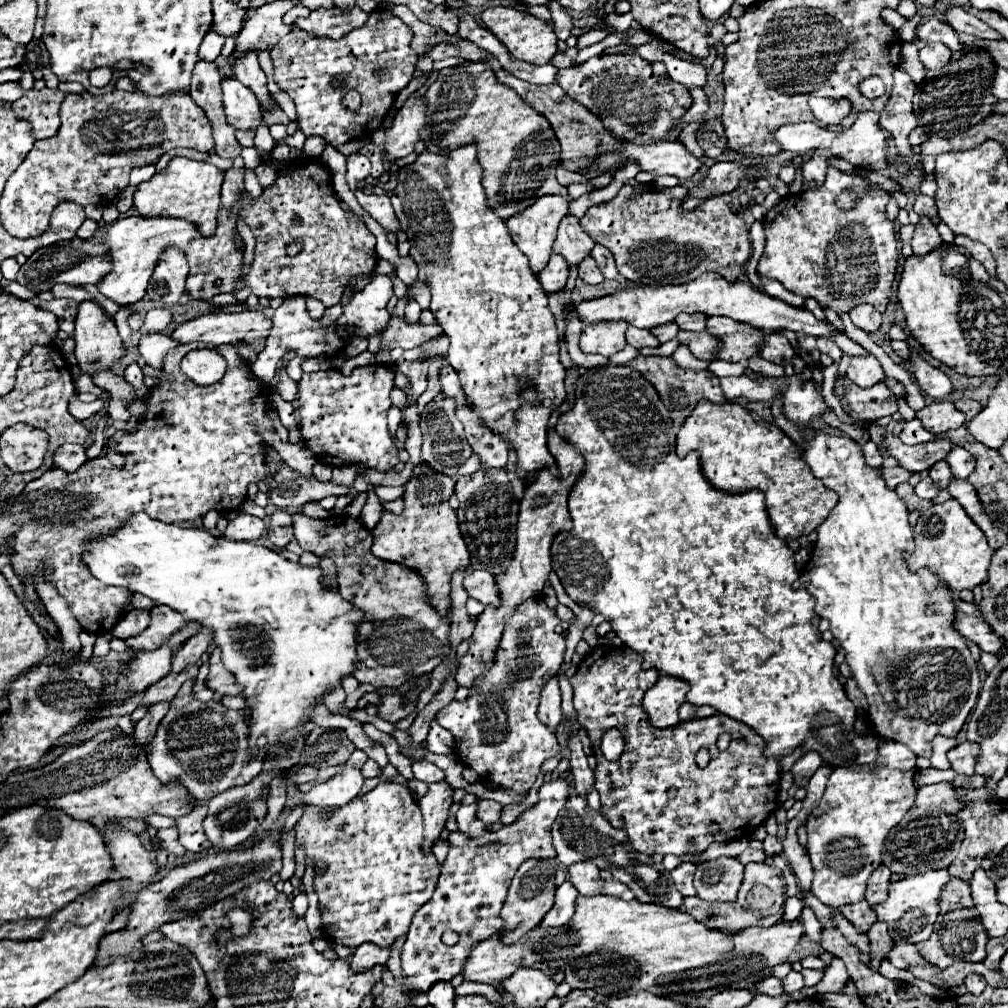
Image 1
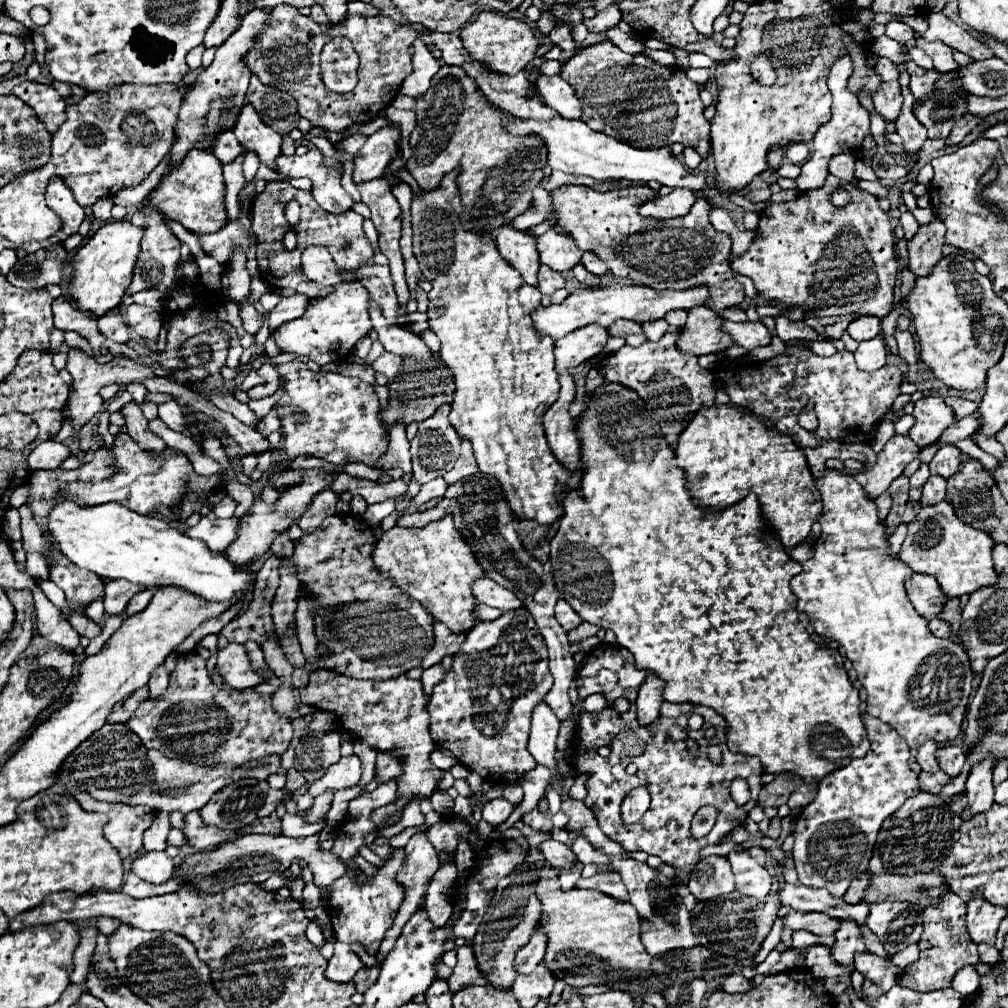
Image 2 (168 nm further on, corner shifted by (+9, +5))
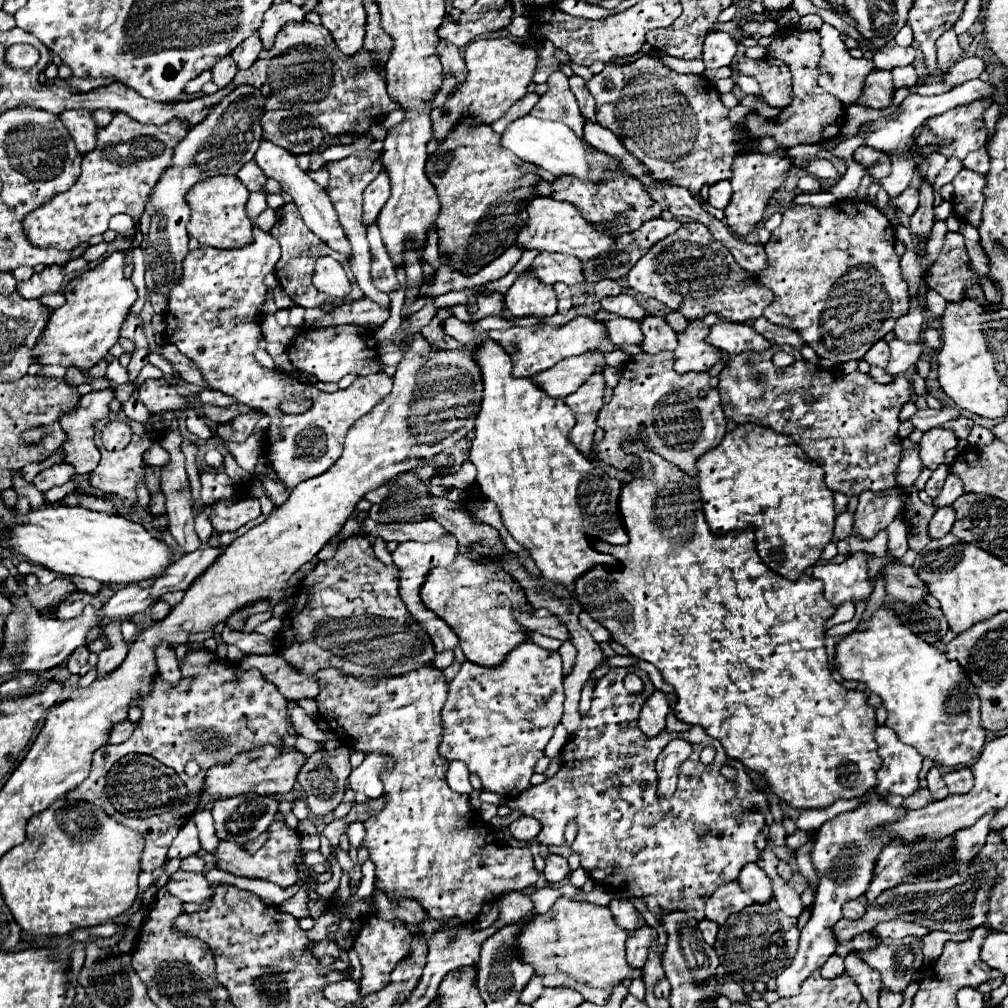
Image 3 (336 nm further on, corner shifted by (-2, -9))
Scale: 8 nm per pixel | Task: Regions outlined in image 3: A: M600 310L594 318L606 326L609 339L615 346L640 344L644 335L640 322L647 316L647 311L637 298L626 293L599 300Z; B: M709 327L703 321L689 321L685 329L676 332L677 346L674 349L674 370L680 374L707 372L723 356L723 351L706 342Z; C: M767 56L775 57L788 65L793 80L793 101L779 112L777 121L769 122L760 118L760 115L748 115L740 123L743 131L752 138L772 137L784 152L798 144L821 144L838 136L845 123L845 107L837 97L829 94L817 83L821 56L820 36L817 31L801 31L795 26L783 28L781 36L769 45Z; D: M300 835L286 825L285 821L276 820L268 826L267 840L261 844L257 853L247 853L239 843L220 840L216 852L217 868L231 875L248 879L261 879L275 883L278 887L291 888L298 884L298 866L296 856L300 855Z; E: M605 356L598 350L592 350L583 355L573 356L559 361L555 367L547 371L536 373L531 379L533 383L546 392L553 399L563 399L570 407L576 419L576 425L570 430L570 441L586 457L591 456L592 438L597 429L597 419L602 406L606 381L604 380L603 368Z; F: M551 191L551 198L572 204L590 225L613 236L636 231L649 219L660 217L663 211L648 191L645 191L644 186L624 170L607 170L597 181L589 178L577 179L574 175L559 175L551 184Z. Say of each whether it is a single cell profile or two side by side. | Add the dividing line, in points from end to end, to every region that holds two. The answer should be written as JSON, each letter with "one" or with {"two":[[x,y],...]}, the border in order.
{"A":{"two":[[600,308],[616,312],[639,322]]},"B":"one","C":"one","D":"one","E":{"two":[[603,367],[599,365],[583,383],[563,399]]},"F":"one"}

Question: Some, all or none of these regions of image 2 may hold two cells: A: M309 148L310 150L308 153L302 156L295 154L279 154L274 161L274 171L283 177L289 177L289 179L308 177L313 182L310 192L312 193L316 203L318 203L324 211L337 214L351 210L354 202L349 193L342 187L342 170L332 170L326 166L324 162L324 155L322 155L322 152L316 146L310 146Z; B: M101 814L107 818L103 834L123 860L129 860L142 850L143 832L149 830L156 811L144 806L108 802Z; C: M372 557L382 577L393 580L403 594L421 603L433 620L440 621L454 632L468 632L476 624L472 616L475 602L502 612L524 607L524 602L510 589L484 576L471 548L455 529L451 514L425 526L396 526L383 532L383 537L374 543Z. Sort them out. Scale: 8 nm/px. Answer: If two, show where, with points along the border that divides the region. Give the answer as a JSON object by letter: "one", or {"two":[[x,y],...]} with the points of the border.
{"A":"one","B":"one","C":{"two":[[483,576],[479,576],[470,585],[472,597],[476,601]]}}

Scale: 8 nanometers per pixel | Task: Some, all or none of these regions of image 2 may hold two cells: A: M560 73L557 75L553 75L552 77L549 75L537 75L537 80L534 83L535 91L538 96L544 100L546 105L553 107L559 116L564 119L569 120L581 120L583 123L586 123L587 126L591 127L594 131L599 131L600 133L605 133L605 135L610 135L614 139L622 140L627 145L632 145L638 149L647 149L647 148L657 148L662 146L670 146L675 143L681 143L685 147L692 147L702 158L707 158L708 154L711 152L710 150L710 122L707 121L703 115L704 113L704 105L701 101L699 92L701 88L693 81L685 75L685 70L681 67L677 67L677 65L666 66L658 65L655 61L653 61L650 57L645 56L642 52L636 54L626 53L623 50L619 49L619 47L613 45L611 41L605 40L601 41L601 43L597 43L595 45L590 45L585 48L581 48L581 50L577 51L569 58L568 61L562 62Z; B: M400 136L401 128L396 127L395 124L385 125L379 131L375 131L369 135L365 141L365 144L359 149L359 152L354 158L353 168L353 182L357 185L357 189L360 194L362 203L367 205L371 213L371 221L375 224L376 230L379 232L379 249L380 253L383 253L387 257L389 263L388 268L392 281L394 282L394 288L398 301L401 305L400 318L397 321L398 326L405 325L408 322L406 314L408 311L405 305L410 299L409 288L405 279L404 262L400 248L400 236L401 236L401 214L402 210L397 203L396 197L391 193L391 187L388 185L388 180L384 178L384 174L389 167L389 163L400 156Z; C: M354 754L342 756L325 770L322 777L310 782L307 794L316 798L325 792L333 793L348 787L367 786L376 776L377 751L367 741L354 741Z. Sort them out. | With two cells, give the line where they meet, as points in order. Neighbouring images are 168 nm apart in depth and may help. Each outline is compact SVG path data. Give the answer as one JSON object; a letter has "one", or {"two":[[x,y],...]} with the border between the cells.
{"A":{"two":[[559,74],[573,89],[574,95],[581,104],[580,119]]},"B":{"two":[[383,176],[376,176],[355,183]]},"C":{"two":[[353,754],[357,757],[360,766],[360,777],[357,784]]}}

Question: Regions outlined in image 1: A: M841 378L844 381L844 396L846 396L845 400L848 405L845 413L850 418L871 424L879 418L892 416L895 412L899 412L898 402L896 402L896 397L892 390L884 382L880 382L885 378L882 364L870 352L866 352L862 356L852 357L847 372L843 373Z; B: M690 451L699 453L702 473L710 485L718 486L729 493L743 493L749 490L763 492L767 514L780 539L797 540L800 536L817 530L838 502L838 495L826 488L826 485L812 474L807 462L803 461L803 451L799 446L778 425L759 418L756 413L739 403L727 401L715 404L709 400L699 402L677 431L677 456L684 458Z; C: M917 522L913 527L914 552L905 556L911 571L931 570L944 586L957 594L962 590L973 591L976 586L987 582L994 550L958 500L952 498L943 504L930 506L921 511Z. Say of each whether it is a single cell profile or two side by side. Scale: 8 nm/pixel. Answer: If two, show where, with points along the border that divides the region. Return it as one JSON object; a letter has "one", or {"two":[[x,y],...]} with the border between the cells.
{"A":{"two":[[846,372],[846,375],[851,380],[861,386],[868,386],[879,382]]},"B":"one","C":"one"}

